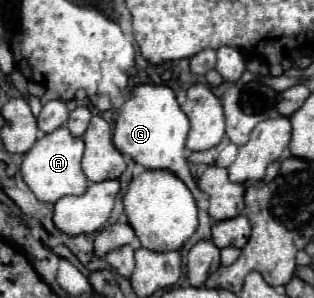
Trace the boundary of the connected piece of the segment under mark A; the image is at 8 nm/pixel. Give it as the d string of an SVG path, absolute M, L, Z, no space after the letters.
M63 126L57 128L51 134L45 134L43 138L39 138L33 148L25 154L23 164L21 164L21 174L25 184L31 188L31 192L37 196L37 200L41 202L57 202L61 196L79 196L87 190L89 180L85 178L83 170L81 170L81 156L83 156L85 144L83 138L75 138L71 136L71 132Z

